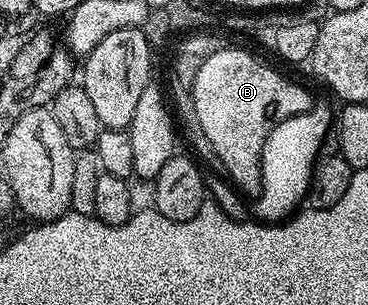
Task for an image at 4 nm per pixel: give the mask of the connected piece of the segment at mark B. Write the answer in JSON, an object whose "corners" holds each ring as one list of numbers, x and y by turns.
{"corners":[[226,45,221,51,212,53,212,57,204,61,204,65,200,65,200,73,196,73,192,94,198,127,202,130,203,137,210,142,215,157,222,162,227,177,244,194,256,197,261,191,261,157,268,135,286,118,309,110,312,104,309,93,300,84,285,79,278,71,273,71,268,64,253,59,248,52]]}

